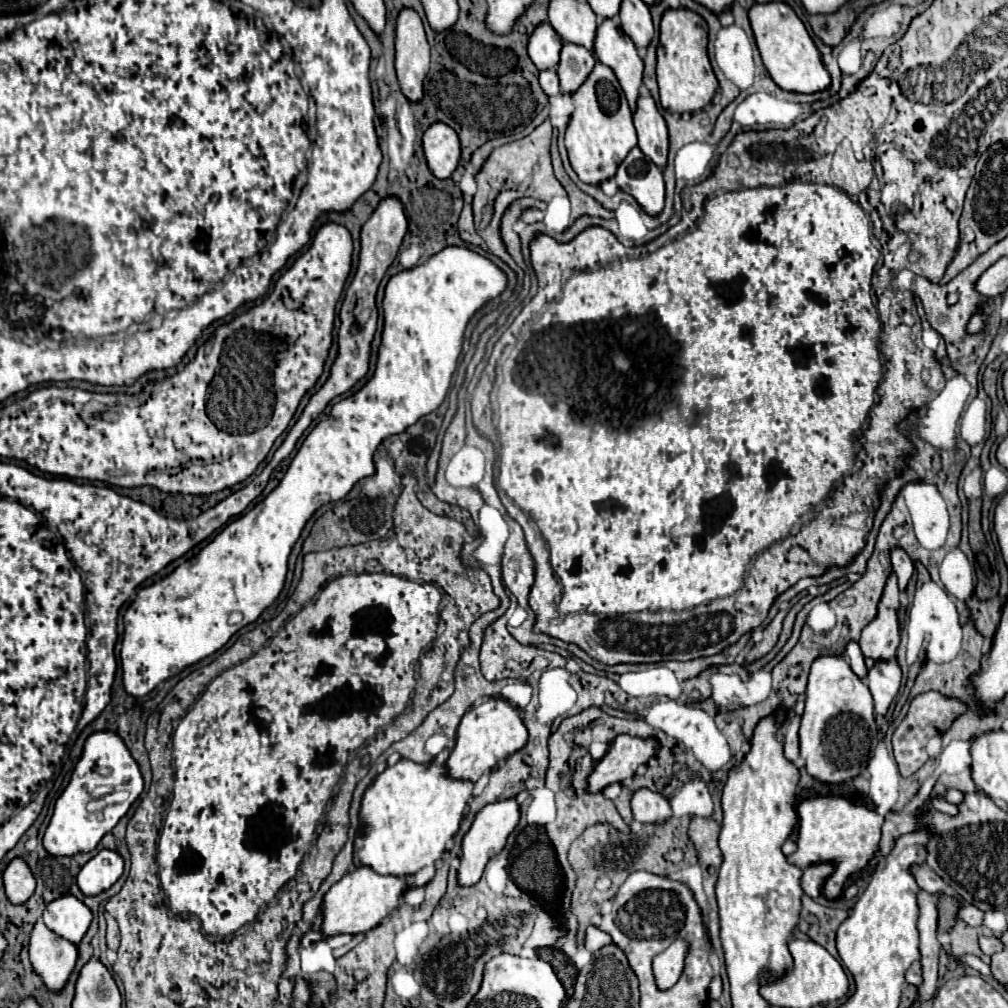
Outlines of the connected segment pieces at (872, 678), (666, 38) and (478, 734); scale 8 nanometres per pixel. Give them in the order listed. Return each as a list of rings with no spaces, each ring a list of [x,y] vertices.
[[[894,657],[890,661],[876,661],[874,667],[868,669],[866,681],[868,681],[870,693],[874,697],[876,713],[884,715],[888,711],[890,703],[894,701],[894,697],[900,689],[900,679],[902,679],[902,671]]]
[[[684,7],[664,11],[660,19],[660,43],[656,49],[656,75],[660,87],[660,101],[664,109],[678,113],[694,113],[710,103],[712,95],[718,89],[718,81],[712,71],[706,45],[708,25],[698,13]]]
[[[490,697],[486,701],[476,703],[466,711],[458,725],[458,737],[456,737],[456,747],[452,749],[448,761],[446,761],[446,771],[450,779],[458,781],[472,781],[476,783],[484,771],[490,771],[500,759],[510,757],[518,749],[522,749],[528,741],[528,731],[522,723],[522,713],[510,705],[504,699]]]

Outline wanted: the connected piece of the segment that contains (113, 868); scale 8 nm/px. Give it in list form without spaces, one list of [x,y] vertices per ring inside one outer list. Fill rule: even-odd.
[[[102,849],[98,851],[78,873],[78,887],[84,895],[98,895],[112,887],[124,871],[124,861],[118,851]]]

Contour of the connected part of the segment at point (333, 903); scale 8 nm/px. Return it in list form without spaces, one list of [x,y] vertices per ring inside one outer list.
[[[356,867],[354,871],[346,873],[336,885],[328,889],[322,903],[322,923],[316,927],[320,937],[336,937],[338,933],[366,933],[380,923],[390,911],[394,911],[400,903],[404,889],[410,887],[410,877],[392,877],[392,875],[378,875],[370,867]]]

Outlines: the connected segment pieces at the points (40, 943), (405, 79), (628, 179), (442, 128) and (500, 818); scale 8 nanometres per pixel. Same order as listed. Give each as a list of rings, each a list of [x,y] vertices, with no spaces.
[[[38,919],[30,933],[30,961],[44,985],[52,991],[60,991],[68,981],[76,959],[76,945],[70,945],[70,941],[58,937],[52,929],[46,929],[44,921]]]
[[[402,9],[396,19],[396,75],[410,101],[422,97],[422,81],[430,67],[430,45],[422,19],[414,9]]]
[[[634,147],[622,165],[616,171],[616,183],[620,189],[630,193],[640,207],[650,213],[658,215],[664,207],[664,179],[662,169],[654,165],[638,147]]]
[[[432,123],[424,137],[422,137],[422,149],[428,161],[430,171],[438,179],[446,179],[452,175],[460,161],[460,141],[458,133],[450,129],[446,123]]]
[[[516,799],[490,803],[476,813],[476,817],[472,821],[472,827],[468,829],[468,833],[462,839],[462,857],[460,857],[460,867],[458,867],[458,885],[460,887],[472,887],[472,885],[478,883],[478,879],[484,871],[484,865],[488,863],[488,859],[492,855],[502,851],[502,847],[506,843],[506,837],[516,827],[518,819],[520,819],[520,811],[518,811]]]

